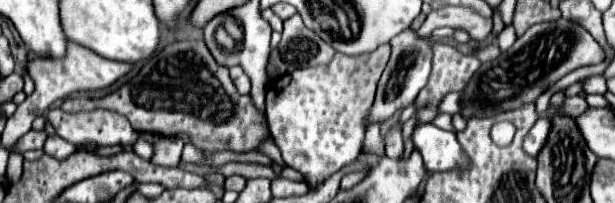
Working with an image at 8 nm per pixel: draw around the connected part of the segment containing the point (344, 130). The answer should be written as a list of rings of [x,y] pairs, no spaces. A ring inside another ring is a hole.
[[[383,44],[375,52],[365,54],[365,56],[345,56],[337,52],[331,64],[327,66],[299,68],[287,76],[275,78],[275,84],[273,80],[269,82],[267,98],[265,98],[265,114],[269,120],[271,134],[275,138],[275,144],[281,150],[285,164],[305,174],[309,186],[323,182],[327,176],[355,162],[355,158],[359,156],[363,148],[363,138],[365,138],[365,128],[363,128],[365,118],[375,100],[375,88],[389,60],[389,52],[391,52],[389,44]]]

